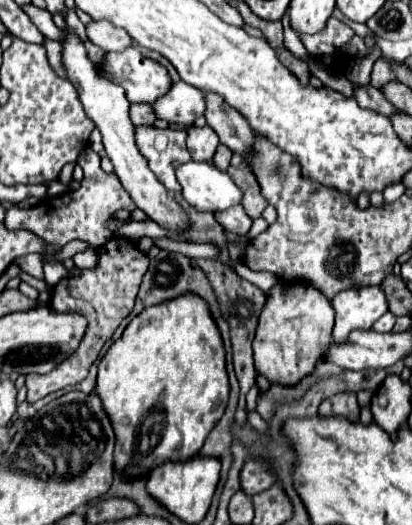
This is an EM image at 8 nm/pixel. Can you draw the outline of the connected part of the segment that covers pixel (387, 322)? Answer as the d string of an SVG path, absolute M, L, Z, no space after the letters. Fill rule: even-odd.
M387 311L387 313L385 313L381 319L377 319L377 321L375 321L373 331L387 333L387 331L391 331L391 329L393 329L393 325L395 325L395 315L393 315L391 311Z

